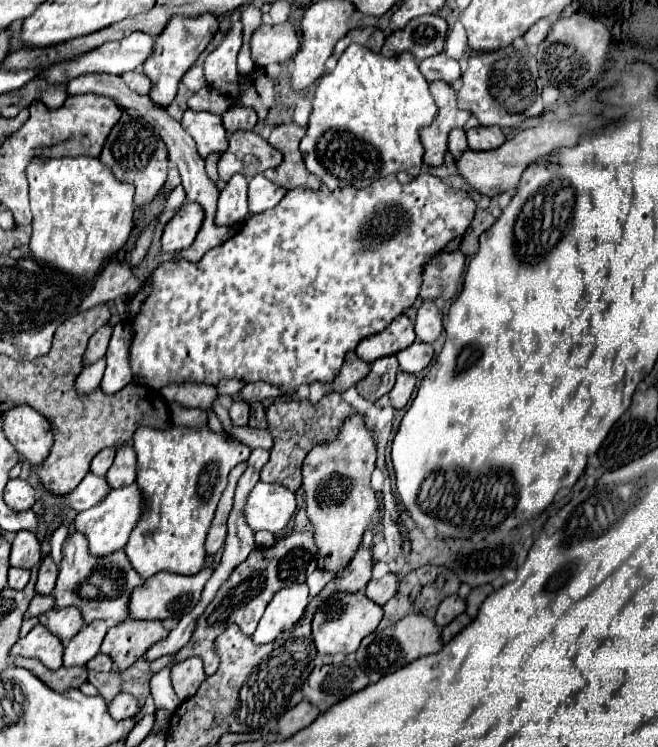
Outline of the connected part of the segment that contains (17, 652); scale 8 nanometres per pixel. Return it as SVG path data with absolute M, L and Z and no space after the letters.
M37 624L25 638L19 638L15 642L15 646L11 648L11 656L39 658L49 670L57 670L61 668L63 644L43 624Z

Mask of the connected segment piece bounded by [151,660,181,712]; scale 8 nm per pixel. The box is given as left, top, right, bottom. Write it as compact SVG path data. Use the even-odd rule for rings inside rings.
M175 660L169 666L165 666L161 672L153 674L153 678L151 678L151 696L155 700L155 706L167 708L169 712L175 712L177 706L181 704L181 700L175 696L171 680L169 680L169 670L173 664L175 664Z

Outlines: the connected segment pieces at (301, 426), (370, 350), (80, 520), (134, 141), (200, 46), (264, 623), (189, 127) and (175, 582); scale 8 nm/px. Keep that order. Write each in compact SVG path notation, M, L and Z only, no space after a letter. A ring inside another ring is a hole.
M337 392L323 396L323 400L319 400L317 404L311 404L309 400L289 400L289 402L275 402L273 406L269 406L265 414L269 422L269 432L275 438L275 446L271 450L269 462L261 470L261 480L279 482L291 492L295 492L301 486L301 466L311 446L325 440L333 440L339 432L341 422L353 412L355 410Z
M401 314L383 330L383 334L373 334L369 338L363 338L355 352L359 358L371 364L377 358L397 354L399 350L411 346L413 342L415 342L413 322L405 314Z
M131 484L131 486L125 486L125 488L111 490L101 504L97 504L95 508L89 508L85 512L79 512L77 518L75 518L75 526L77 526L79 532L83 532L87 536L91 554L107 556L115 550L121 550L127 544L129 534L133 532L133 528L141 520L143 510L145 510L145 498L143 498L139 486Z
M127 114L121 116L121 120L109 132L99 160L113 170L117 180L135 184L135 188L137 188L135 204L137 206L149 204L167 180L167 160L169 160L167 148L165 148L161 136L155 132L155 128L151 128L151 124L147 124L147 120L139 120L135 116L127 116Z
M203 14L197 18L181 18L181 16L171 18L165 32L155 42L155 52L151 52L151 56L143 64L143 72L151 78L151 84L153 84L151 94L149 94L151 100L165 106L175 98L177 86L179 86L183 74L193 66L193 62L199 58L199 54L205 50L205 46L211 42L217 28L219 28L219 22L211 14Z
M295 584L279 590L273 600L267 604L265 614L259 620L259 626L253 634L255 644L267 644L275 640L281 632L289 630L305 612L309 588L307 584Z
M185 110L181 126L195 140L201 158L205 158L211 152L221 154L227 150L227 132L223 128L221 116L211 112Z
M213 566L203 568L203 572L197 572L195 576L175 576L171 572L159 572L155 576L151 576L151 580L145 580L145 584L135 588L135 592L131 594L131 602L129 602L131 618L135 618L135 620L165 620L165 618L185 616L199 602L203 586L207 584L211 574L213 574Z

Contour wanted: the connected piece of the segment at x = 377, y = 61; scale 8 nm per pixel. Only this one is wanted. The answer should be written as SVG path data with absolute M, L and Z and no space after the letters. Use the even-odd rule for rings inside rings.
M351 44L351 46L343 52L343 56L339 58L335 70L329 72L329 74L325 74L325 76L321 78L319 86L317 86L317 92L315 92L315 106L313 106L313 112L311 112L311 118L309 118L309 128L307 128L305 138L301 140L301 154L303 154L303 158L305 158L307 170L309 170L311 174L319 176L321 182L323 182L327 188L331 188L331 190L337 188L337 180L339 180L337 170L349 172L349 176L345 176L345 180L349 178L351 184L353 184L353 182L361 182L361 180L371 180L371 176L383 178L383 176L389 176L389 174L397 174L397 172L401 172L401 170L415 178L420 174L423 161L423 146L421 146L421 140L419 140L419 130L421 130L423 126L427 126L427 124L431 124L431 122L435 120L435 116L437 116L435 100L433 100L433 96L431 96L431 92L429 92L427 80L425 80L423 74L419 72L419 64L417 64L415 58L411 56L411 52L403 52L403 54L395 56L395 58L385 58L383 54L371 52L369 48L363 48L363 46L359 46L359 44Z

